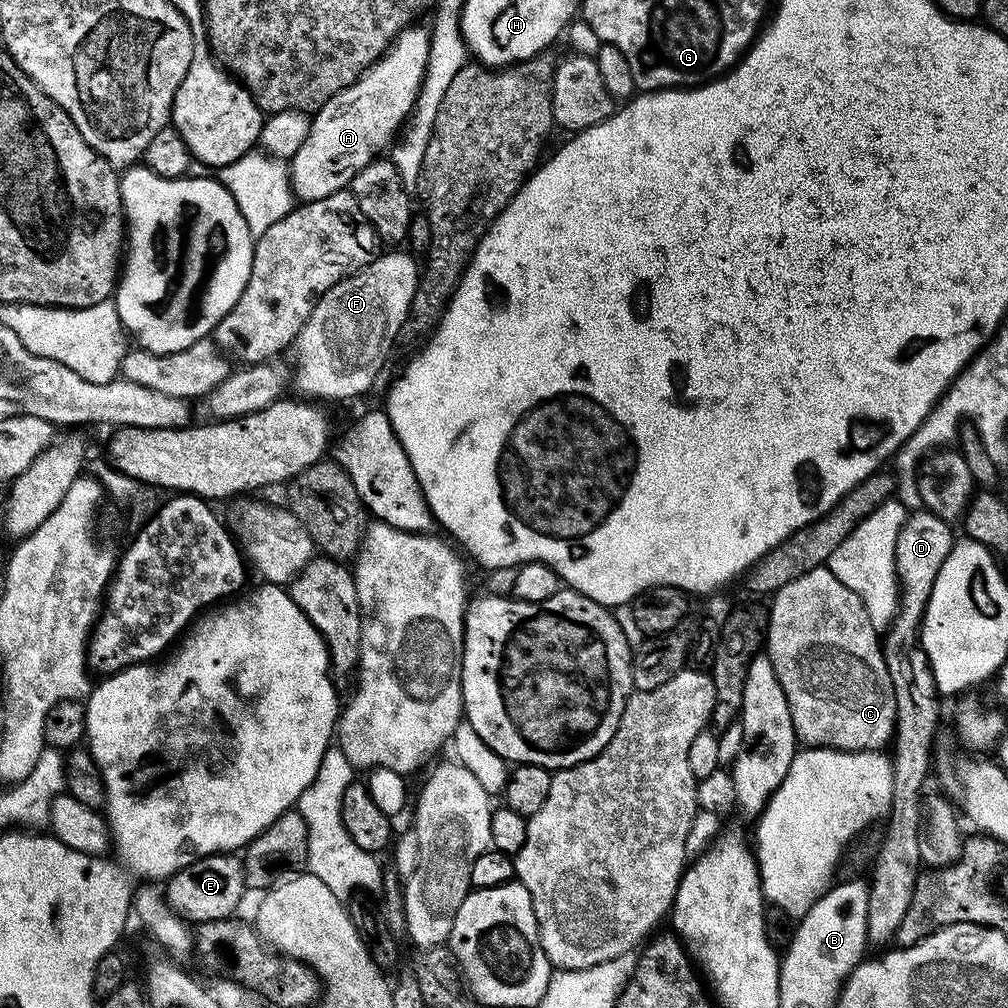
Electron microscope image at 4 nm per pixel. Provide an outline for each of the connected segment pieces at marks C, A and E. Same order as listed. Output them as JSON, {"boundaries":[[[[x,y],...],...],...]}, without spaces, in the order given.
{"boundaries":[[[[817,566],[814,570],[802,574],[802,578],[794,578],[794,582],[786,582],[782,590],[771,593],[770,600],[772,600],[772,609],[769,610],[768,616],[766,615],[766,655],[768,661],[774,666],[774,674],[778,674],[782,694],[786,694],[797,741],[809,748],[836,748],[840,752],[879,752],[887,749],[896,735],[896,695],[890,670],[884,661],[881,637],[871,625],[870,614],[867,613],[866,606],[863,605],[859,595],[844,586],[827,566]]],[[[416,27],[405,28],[376,63],[311,117],[310,134],[290,161],[292,194],[297,201],[330,198],[330,194],[345,191],[354,174],[389,147],[388,139],[393,135],[392,140],[412,115],[431,45],[429,29]]],[[[216,852],[195,860],[189,868],[169,876],[162,888],[164,900],[180,917],[193,925],[211,920],[227,920],[237,915],[236,907],[244,900],[244,862],[232,852]]]]}

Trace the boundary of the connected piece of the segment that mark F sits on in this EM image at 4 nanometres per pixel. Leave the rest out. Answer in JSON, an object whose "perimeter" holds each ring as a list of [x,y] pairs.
{"perimeter":[[[388,250],[376,257],[374,262],[370,262],[364,268],[359,268],[356,272],[352,272],[346,278],[342,278],[334,286],[330,286],[330,290],[326,290],[326,294],[322,294],[322,298],[314,306],[314,310],[310,314],[310,318],[302,326],[302,330],[296,335],[294,345],[294,353],[296,352],[296,384],[305,392],[303,394],[308,398],[315,398],[317,401],[322,400],[348,400],[351,396],[360,396],[369,387],[373,387],[376,375],[380,373],[389,363],[388,355],[394,352],[396,348],[396,339],[398,338],[398,330],[402,330],[402,322],[406,322],[408,311],[410,310],[410,302],[414,298],[416,289],[420,286],[420,277],[422,275],[421,265],[416,265],[416,260],[411,256],[413,253],[400,252],[404,250]]]}

